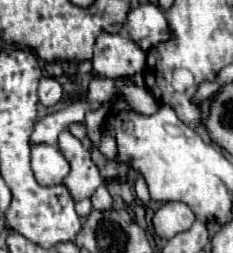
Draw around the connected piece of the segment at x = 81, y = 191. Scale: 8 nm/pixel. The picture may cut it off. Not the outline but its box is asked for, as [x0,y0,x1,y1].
[58,131,102,201]

